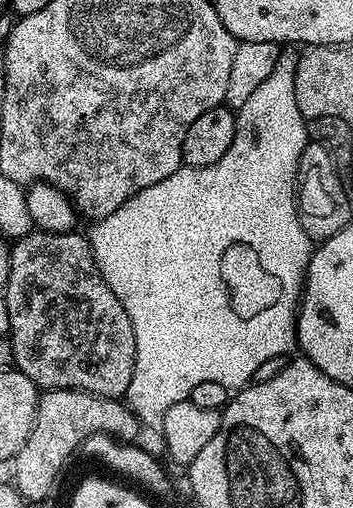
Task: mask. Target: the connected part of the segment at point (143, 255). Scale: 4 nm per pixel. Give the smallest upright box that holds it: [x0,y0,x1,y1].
[87,50,311,429]

